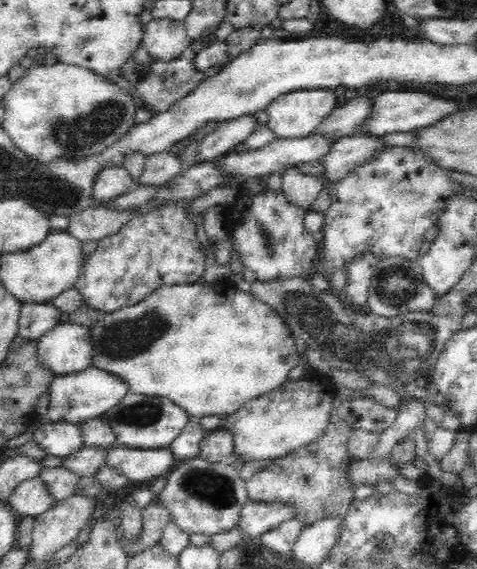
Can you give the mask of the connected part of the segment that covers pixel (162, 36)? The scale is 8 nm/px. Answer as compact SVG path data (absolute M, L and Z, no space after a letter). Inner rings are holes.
M152 18L142 25L140 40L153 56L178 56L193 40L181 18Z

